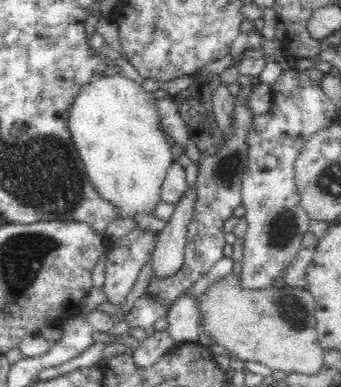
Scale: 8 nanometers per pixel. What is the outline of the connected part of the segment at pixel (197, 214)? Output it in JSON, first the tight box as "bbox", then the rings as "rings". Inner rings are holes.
{"bbox":[145,84,255,309],"rings":[[[254,84],[241,86],[240,93],[236,96],[233,118],[233,135],[223,141],[220,148],[212,155],[200,158],[197,168],[197,181],[194,186],[194,206],[190,214],[190,222],[186,226],[186,240],[184,240],[184,260],[180,270],[170,276],[153,276],[146,286],[145,295],[167,309],[179,298],[184,291],[190,289],[192,284],[202,278],[222,255],[225,246],[222,222],[232,215],[232,210],[240,206],[241,176],[246,170],[246,156],[248,156],[248,143],[246,134],[252,128],[255,114],[245,107],[247,99],[253,92]]]}

